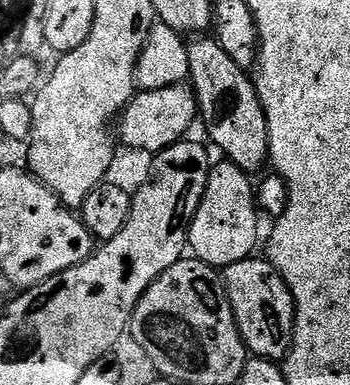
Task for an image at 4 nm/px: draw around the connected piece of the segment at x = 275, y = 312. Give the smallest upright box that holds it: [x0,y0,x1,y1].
[221,259,295,362]

